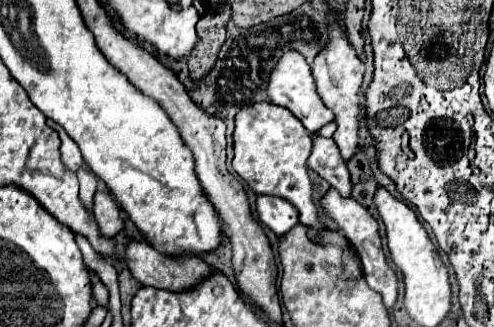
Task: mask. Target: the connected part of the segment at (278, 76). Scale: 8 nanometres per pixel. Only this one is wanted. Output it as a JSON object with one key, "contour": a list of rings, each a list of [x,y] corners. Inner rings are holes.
{"contour":[[[290,50],[288,54],[284,54],[284,58],[280,58],[280,62],[276,62],[276,66],[272,68],[270,80],[268,80],[268,98],[278,106],[288,108],[304,124],[304,128],[308,132],[316,132],[326,122],[334,120],[334,114],[324,106],[324,102],[316,94],[316,86],[314,86],[312,74],[310,74],[310,66],[300,52]]]}

